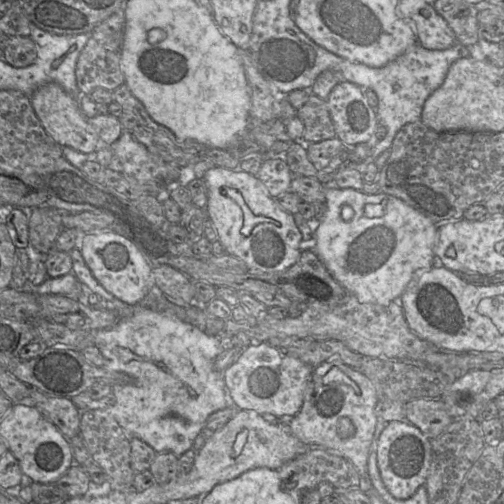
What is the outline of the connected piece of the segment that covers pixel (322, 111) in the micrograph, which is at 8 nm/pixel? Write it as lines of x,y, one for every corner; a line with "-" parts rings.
315,95
298,110
297,116
304,124
303,140
318,143
336,137
327,103

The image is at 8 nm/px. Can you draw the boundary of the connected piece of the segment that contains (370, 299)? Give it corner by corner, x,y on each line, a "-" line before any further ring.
326,186
325,196
327,210
312,237
316,240
316,255
322,261
322,263
324,264
328,272
332,275
332,277
340,285
342,285
351,295
355,296
359,302
378,304
383,306
387,306
391,302
398,302
413,277
433,267
433,260
435,258
434,246
436,244
437,227
430,219
428,219
421,213
407,205
401,199
386,193
370,195
363,193
360,190
355,190
353,188
340,189
329,188

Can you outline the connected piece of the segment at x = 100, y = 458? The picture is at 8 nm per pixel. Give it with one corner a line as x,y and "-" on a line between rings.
91,409
80,414
80,433
91,456
106,473
107,482
113,491
130,491
136,472
131,468
130,437
106,410

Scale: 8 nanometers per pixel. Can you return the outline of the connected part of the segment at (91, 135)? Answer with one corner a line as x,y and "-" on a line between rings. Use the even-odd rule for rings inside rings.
46,83
31,95
31,104
45,131
60,146
68,146
81,153
94,153
100,146
100,138
89,124
78,101
69,95
59,84

